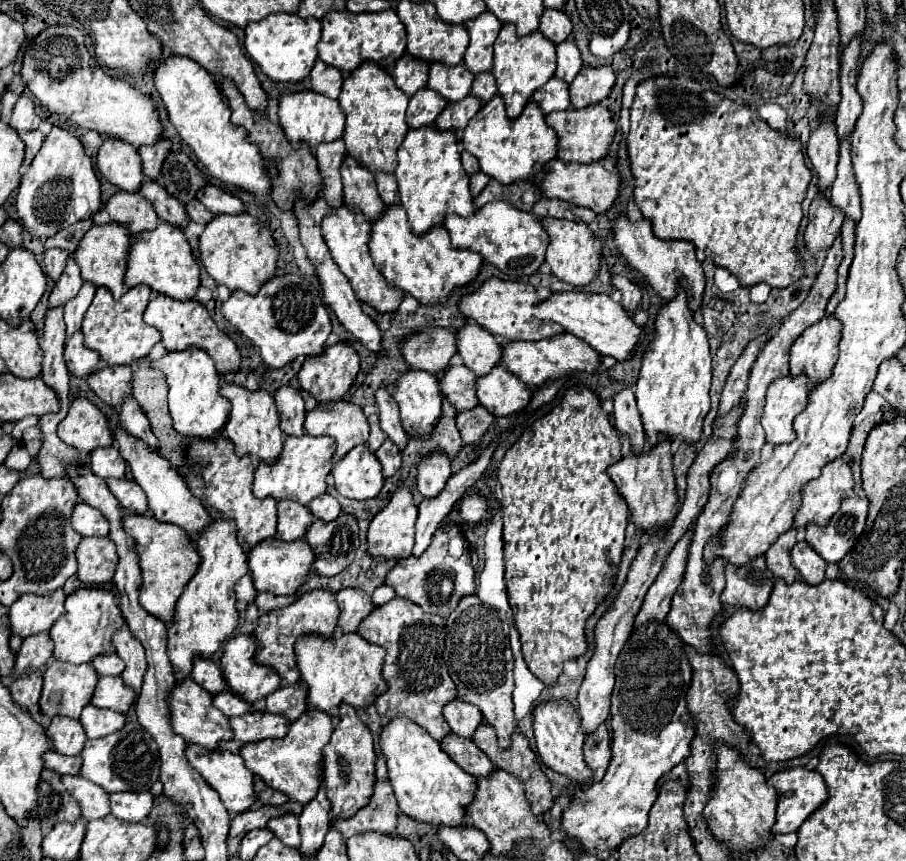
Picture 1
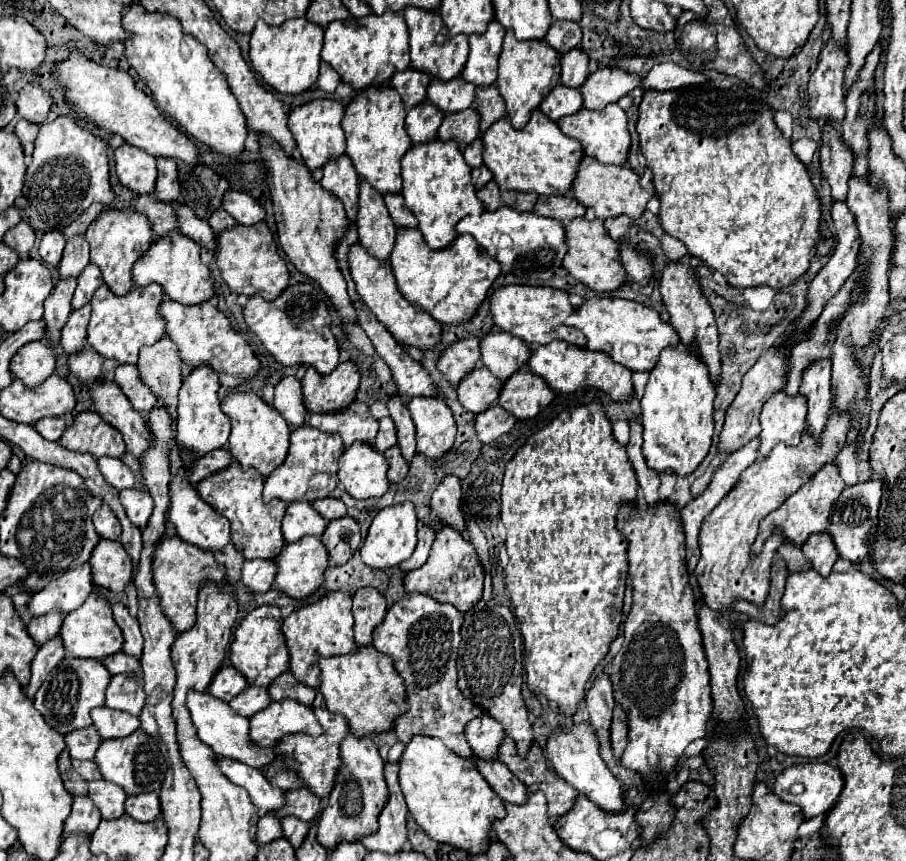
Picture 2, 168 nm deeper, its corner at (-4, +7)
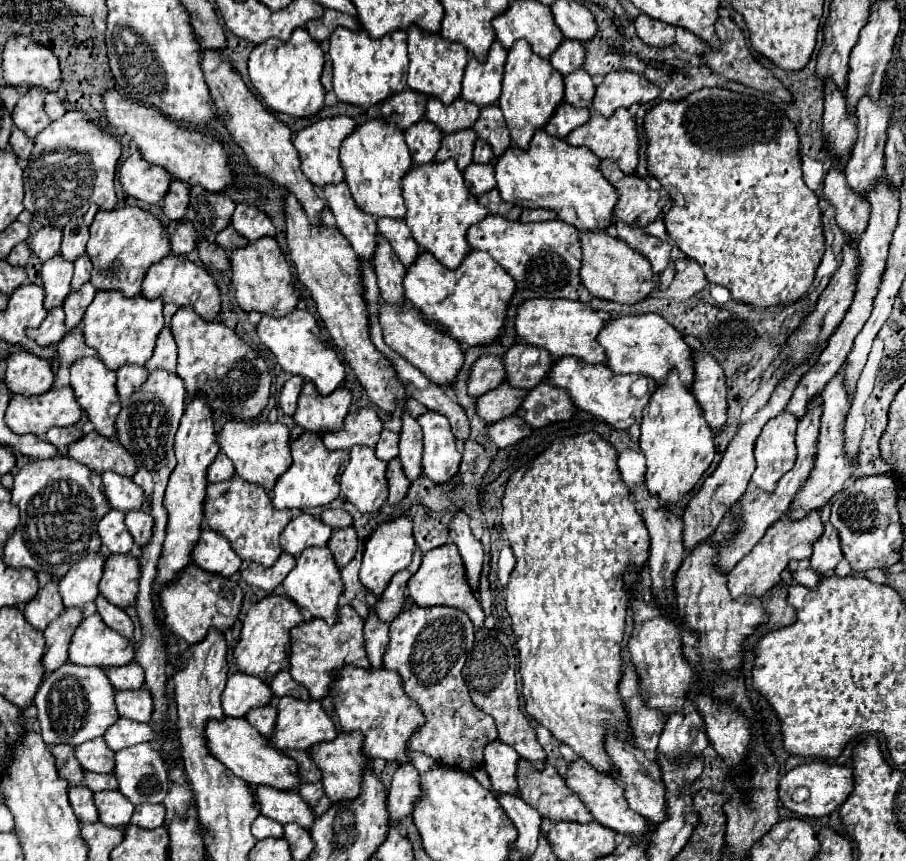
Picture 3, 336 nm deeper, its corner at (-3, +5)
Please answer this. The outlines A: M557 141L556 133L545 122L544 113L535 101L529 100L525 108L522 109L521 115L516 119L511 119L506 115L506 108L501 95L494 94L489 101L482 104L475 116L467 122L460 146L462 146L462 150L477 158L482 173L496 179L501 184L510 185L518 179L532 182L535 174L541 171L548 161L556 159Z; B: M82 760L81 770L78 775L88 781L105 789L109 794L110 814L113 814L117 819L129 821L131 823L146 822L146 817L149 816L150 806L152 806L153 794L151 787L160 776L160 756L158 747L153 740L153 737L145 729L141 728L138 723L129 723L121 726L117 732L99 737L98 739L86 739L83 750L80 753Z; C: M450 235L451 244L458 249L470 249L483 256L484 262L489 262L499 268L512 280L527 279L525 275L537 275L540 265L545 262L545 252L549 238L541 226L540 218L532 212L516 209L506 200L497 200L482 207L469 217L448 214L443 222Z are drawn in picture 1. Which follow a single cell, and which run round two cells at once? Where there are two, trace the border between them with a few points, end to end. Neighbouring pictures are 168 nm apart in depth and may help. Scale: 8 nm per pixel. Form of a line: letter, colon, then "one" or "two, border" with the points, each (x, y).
A: one
B: two, border (148, 792), (127, 790), (110, 793)
C: one

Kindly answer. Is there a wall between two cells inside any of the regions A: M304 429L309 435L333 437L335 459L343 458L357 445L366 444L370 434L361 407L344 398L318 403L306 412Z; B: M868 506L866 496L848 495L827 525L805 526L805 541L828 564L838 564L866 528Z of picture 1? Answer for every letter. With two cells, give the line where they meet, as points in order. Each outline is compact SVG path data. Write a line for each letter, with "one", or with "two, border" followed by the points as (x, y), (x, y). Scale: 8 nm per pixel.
A: one
B: one

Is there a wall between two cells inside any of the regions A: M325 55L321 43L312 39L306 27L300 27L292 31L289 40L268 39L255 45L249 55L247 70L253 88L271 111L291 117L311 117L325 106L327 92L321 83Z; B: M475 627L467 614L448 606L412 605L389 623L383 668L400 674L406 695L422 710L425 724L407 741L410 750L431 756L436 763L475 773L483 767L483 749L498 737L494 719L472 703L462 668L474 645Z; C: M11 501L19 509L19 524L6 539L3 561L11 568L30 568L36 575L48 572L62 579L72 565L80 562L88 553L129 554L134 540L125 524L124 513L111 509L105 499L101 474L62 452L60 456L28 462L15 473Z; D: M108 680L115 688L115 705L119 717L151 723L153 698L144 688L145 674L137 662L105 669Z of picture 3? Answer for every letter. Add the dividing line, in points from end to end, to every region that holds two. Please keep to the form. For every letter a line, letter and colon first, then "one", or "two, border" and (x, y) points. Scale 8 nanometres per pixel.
A: one
B: one
C: two, border (111, 509), (96, 526), (103, 549)
D: two, border (143, 687), (138, 687), (135, 690), (115, 691)

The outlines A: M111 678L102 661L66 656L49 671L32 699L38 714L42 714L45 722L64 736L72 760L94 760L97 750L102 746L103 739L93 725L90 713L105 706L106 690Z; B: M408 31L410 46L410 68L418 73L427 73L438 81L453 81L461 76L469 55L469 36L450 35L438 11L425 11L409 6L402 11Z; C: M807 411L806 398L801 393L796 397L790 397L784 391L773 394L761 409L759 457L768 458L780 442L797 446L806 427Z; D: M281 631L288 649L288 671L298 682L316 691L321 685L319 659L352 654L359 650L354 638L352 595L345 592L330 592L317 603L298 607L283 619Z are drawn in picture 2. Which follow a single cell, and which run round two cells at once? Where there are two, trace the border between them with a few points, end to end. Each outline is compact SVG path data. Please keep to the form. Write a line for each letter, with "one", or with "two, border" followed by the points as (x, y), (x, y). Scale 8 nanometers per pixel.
A: two, border (92, 725), (74, 729), (64, 737)
B: one
C: one
D: one

